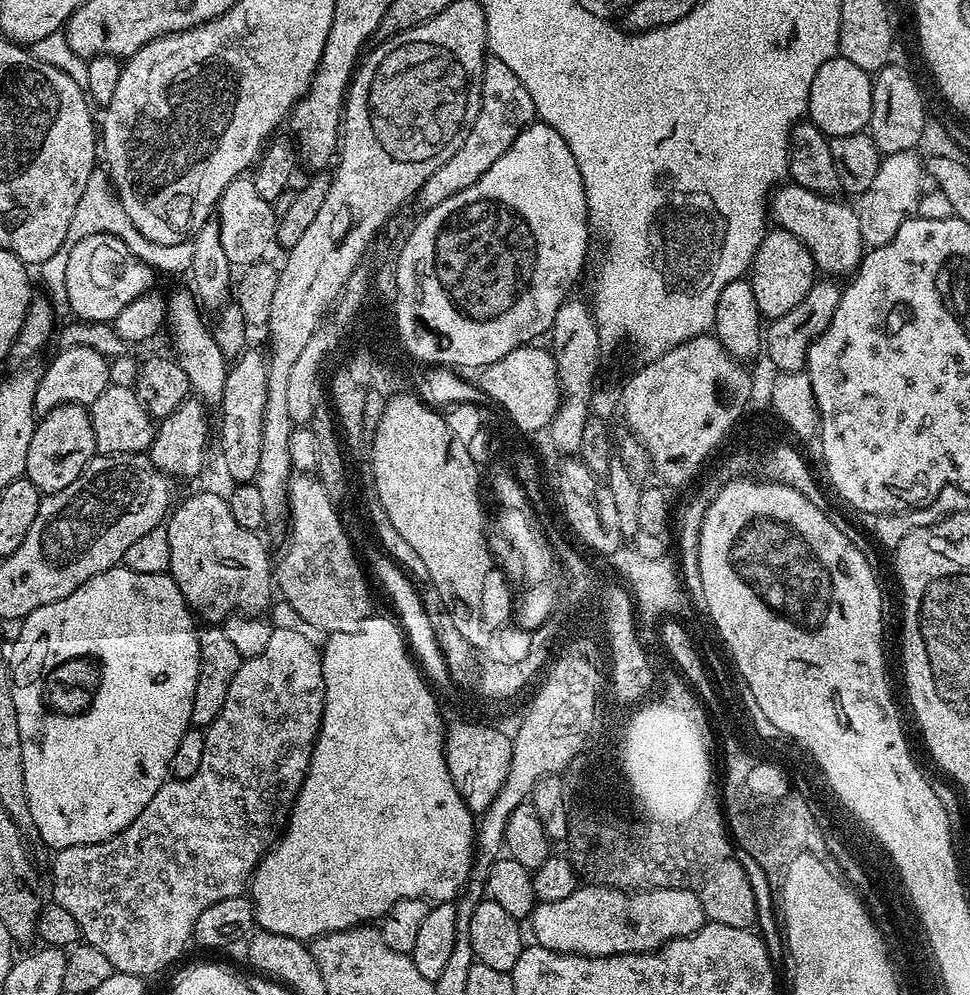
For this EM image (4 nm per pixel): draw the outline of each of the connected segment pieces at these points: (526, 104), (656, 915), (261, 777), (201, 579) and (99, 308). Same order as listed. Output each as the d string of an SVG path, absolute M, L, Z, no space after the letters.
M489 55L484 62L478 118L474 118L474 126L470 126L466 142L462 142L462 146L458 146L458 150L454 150L454 154L450 154L450 158L446 158L446 162L442 162L426 182L422 182L418 193L421 209L438 206L446 202L446 198L466 190L466 186L474 186L474 182L478 182L478 178L482 178L482 174L486 174L486 170L490 170L490 166L510 150L514 138L518 138L518 134L522 134L522 130L536 119L534 98L530 98L526 86L518 82L518 74L514 74L514 70L510 70L510 66L497 56Z
M585 883L574 894L554 904L556 932L538 936L541 946L555 952L573 952L575 956L655 952L679 936L694 934L706 922L699 891L690 888L625 890L595 883Z
M273 627L270 634L270 643L266 650L249 660L241 659L238 666L238 674L234 674L234 682L230 682L230 691L226 694L226 702L222 705L222 711L218 718L209 724L204 732L204 749L202 750L202 763L198 765L195 774L190 778L177 780L169 778L164 785L146 802L146 810L126 826L114 838L97 844L79 844L69 848L59 849L52 860L52 896L51 899L62 910L66 910L78 922L80 935L83 943L94 946L94 950L100 951L110 961L110 966L117 972L134 974L141 978L149 978L155 972L163 970L167 964L172 964L184 952L187 944L193 943L192 931L194 922L207 910L214 906L214 902L222 902L222 898L234 898L241 895L249 887L252 873L264 859L268 849L275 845L282 829L287 825L293 804L296 803L296 795L300 792L302 782L308 773L310 758L314 750L316 735L320 733L320 723L324 713L324 675L322 674L322 652L310 637L307 631L299 632L296 628Z
M200 492L197 496L186 497L179 504L180 501L166 520L170 538L168 572L182 598L188 601L188 607L204 622L223 622L237 614L267 613L272 592L274 596L274 560L268 557L268 548L260 541L261 533L251 532L246 530L246 526L241 526L234 519L227 499L216 492Z
M99 232L89 236L79 237L73 248L67 249L68 262L66 264L66 296L68 298L67 311L73 312L76 320L93 320L94 322L112 322L122 310L122 306L130 306L134 298L145 295L152 284L154 269L146 262L136 257L135 251L122 238L109 232Z

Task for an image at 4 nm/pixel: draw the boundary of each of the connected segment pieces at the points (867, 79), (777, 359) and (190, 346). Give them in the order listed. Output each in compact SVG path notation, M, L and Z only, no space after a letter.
M845 56L830 58L814 74L814 82L810 82L807 119L829 138L865 131L872 113L872 81L873 77L862 66L854 66Z
M817 278L814 286L810 286L810 294L794 306L794 310L782 314L782 318L771 321L762 332L762 348L768 352L768 360L776 372L803 372L808 362L810 346L830 326L830 318L834 318L834 310L838 310L838 302L842 288L835 279Z
M191 291L176 292L166 300L166 324L172 327L172 344L176 347L174 359L186 370L192 392L206 406L219 406L222 402L222 390L226 390L226 378L230 367L229 357L218 346L213 329L204 325L200 317L201 305Z

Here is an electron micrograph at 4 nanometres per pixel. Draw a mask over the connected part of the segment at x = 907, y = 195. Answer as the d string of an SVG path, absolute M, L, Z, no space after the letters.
M900 151L898 154L884 156L870 188L857 199L855 209L861 243L868 248L888 245L897 234L902 222L916 211L924 186L924 162L915 151Z

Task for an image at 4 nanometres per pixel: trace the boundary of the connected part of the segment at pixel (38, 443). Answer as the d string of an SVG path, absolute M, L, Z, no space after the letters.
M66 404L37 419L30 450L26 450L24 476L42 494L66 490L70 482L84 475L93 456L97 455L91 411L82 404Z

